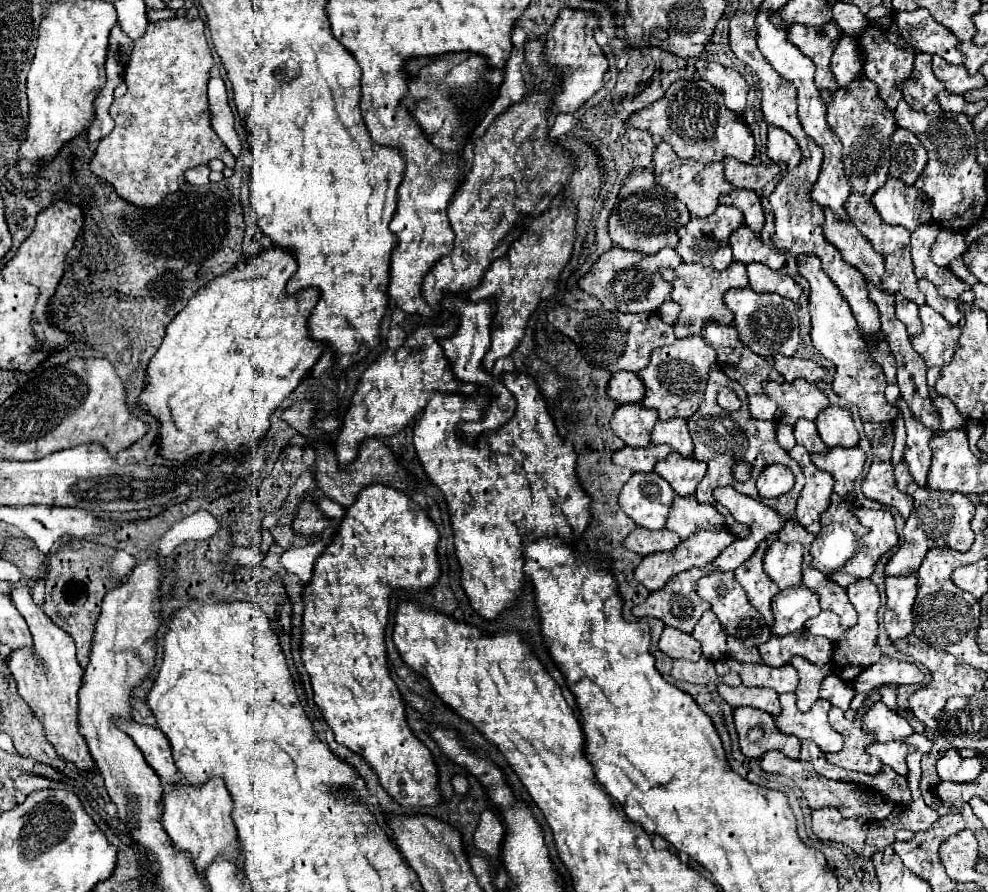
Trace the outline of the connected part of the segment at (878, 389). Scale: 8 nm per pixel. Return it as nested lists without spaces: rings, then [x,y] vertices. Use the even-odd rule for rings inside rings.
[[[799,255],[797,257],[797,269],[799,273],[809,281],[811,295],[809,295],[809,313],[811,313],[811,339],[815,349],[835,363],[837,373],[833,379],[833,391],[849,401],[851,405],[857,405],[859,415],[863,421],[885,421],[895,419],[897,409],[887,403],[885,399],[885,375],[881,367],[871,357],[867,343],[861,339],[855,317],[851,315],[849,305],[839,295],[839,289],[831,279],[827,279],[825,271],[821,269],[821,261],[815,255]]]

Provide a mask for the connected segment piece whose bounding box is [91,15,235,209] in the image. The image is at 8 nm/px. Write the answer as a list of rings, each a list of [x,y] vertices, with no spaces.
[[[183,15],[175,19],[165,19],[149,23],[145,35],[135,41],[129,61],[125,65],[127,93],[113,101],[109,115],[117,123],[115,129],[99,141],[95,157],[91,161],[91,171],[97,177],[109,181],[117,195],[133,207],[159,207],[163,199],[181,189],[185,181],[185,171],[191,167],[207,165],[209,159],[221,159],[226,167],[234,168],[235,157],[221,143],[211,127],[209,103],[207,103],[207,81],[213,67],[213,55],[209,51],[203,21],[189,21]]]

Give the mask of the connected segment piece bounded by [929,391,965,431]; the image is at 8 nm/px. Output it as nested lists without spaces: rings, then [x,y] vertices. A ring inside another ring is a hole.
[[[931,391],[929,395],[931,395],[931,399],[935,401],[935,405],[937,405],[937,409],[939,409],[939,415],[941,415],[941,421],[943,421],[943,423],[941,423],[941,431],[949,431],[949,429],[959,429],[959,427],[963,427],[965,419],[959,415],[957,407],[955,407],[947,397],[939,395],[937,391]]]

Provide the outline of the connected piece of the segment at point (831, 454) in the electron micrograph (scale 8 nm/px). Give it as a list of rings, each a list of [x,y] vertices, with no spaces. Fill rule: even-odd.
[[[833,447],[825,453],[813,455],[813,465],[827,471],[835,479],[835,493],[845,497],[853,491],[853,481],[861,475],[865,465],[865,453],[859,447]]]

